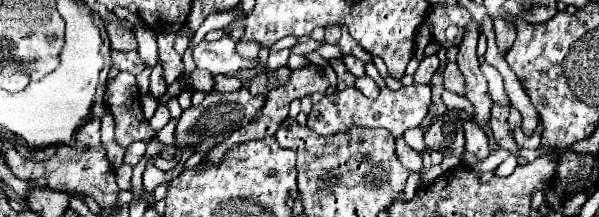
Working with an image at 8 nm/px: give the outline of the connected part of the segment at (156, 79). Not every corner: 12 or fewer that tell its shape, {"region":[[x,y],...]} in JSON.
{"region":[[161,65],[151,71],[151,95],[163,103],[167,85],[163,81]]}

